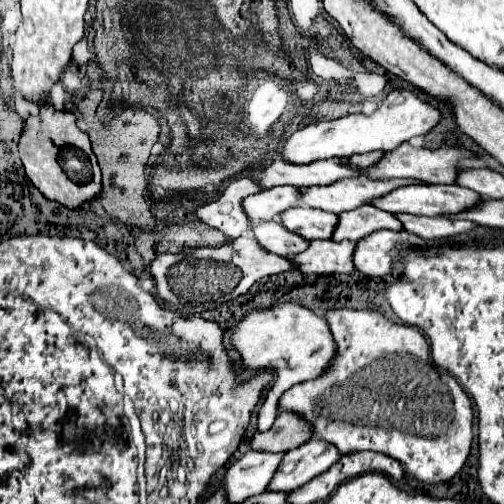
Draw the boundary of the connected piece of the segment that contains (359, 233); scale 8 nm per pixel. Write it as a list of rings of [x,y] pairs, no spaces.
[[[367,204],[367,206],[355,208],[355,210],[349,210],[349,212],[341,212],[331,240],[355,242],[355,240],[361,240],[363,236],[369,236],[371,232],[377,232],[383,228],[385,230],[403,230],[403,226],[399,224],[399,220],[395,220],[393,214],[381,212],[379,208],[369,208],[369,204]]]

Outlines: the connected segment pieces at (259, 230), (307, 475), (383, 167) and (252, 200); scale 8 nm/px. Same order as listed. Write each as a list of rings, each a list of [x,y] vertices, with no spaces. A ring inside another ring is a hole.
[[[263,222],[253,226],[253,236],[259,246],[271,254],[287,256],[297,254],[307,248],[307,240],[299,240],[299,236],[291,236],[285,228],[279,228],[279,222]]]
[[[307,440],[283,456],[267,490],[291,492],[323,474],[323,470],[329,470],[337,460],[339,454],[335,448],[331,448],[331,444],[323,444],[321,440]]]
[[[403,142],[399,148],[383,154],[379,162],[373,166],[359,170],[371,180],[387,180],[387,178],[415,178],[425,184],[453,184],[455,180],[455,168],[457,160],[461,158],[473,158],[473,152],[457,150],[457,148],[439,148],[439,150],[427,150],[427,148],[413,148],[411,144]]]
[[[279,186],[269,188],[267,192],[257,192],[251,196],[245,196],[241,206],[245,216],[253,220],[275,220],[283,210],[295,206],[295,192],[297,188],[291,186]]]

